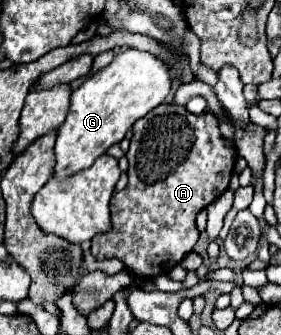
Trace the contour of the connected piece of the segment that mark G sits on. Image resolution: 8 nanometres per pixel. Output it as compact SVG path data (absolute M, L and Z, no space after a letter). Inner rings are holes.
M126 49L118 53L106 69L88 77L76 91L72 91L70 111L66 121L58 129L58 139L54 147L54 177L62 181L90 167L96 161L96 157L108 151L108 147L120 143L126 131L140 117L158 107L170 93L170 87L170 71L166 63L158 57L138 49Z

